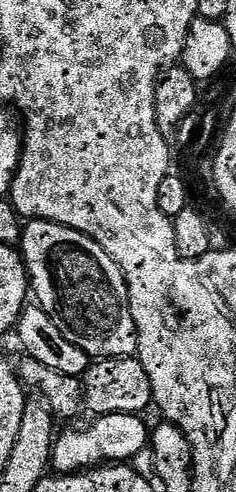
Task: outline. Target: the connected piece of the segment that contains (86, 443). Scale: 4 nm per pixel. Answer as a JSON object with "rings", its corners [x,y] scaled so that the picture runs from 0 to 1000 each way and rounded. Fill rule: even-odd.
{"rings":[[[462,841],[458,846],[428,846],[403,852],[390,852],[381,858],[386,864],[373,866],[356,878],[284,878],[267,888],[258,884],[229,896],[229,911],[216,915],[216,943],[225,945],[229,957],[250,963],[314,963],[339,955],[364,955],[390,947],[415,947],[441,939],[555,939],[568,937],[568,927],[602,915],[606,909],[627,909],[631,902],[631,870],[623,878],[623,862],[606,856],[610,848],[589,841]]]}

